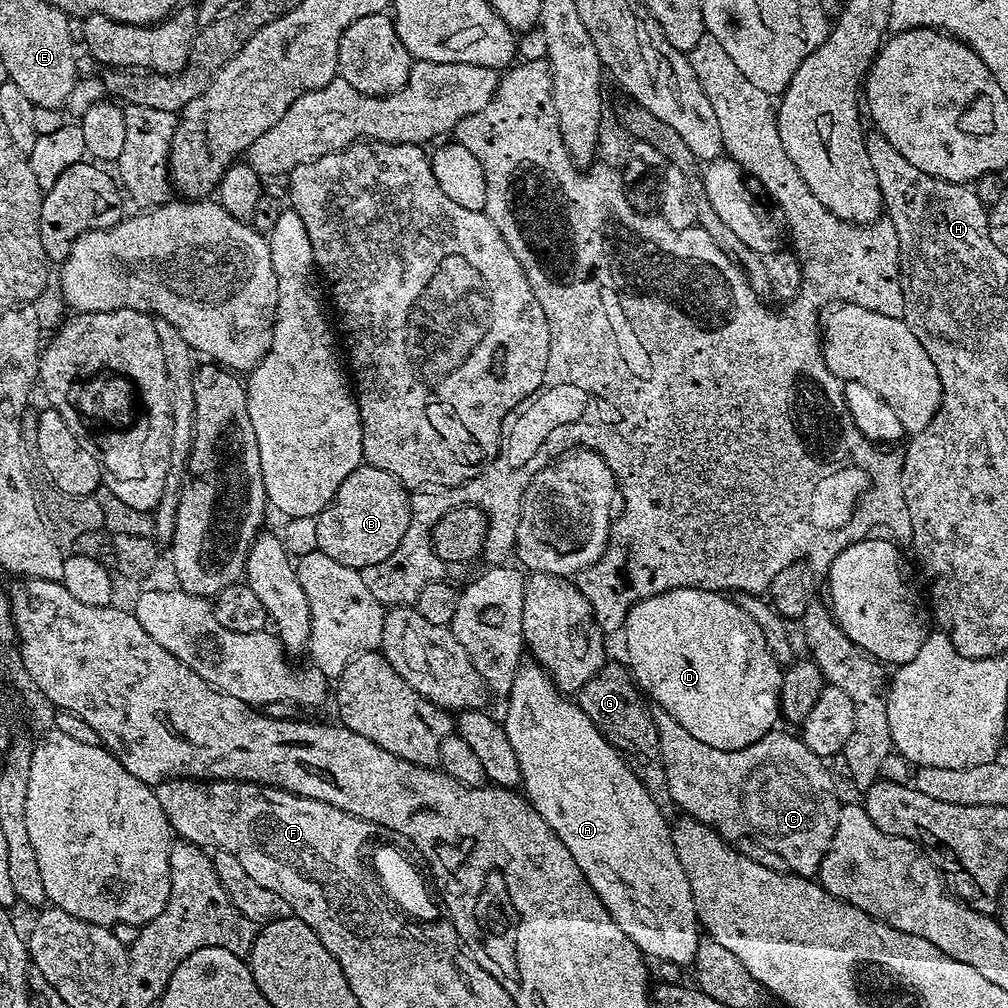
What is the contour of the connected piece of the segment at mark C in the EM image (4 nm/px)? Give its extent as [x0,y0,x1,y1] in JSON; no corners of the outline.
[652,707,842,878]

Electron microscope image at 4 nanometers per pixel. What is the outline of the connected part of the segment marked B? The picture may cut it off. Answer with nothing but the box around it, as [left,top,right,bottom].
[316,463,410,568]

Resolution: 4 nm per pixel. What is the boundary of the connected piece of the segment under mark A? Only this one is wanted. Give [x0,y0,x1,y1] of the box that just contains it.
[502,663,702,965]

